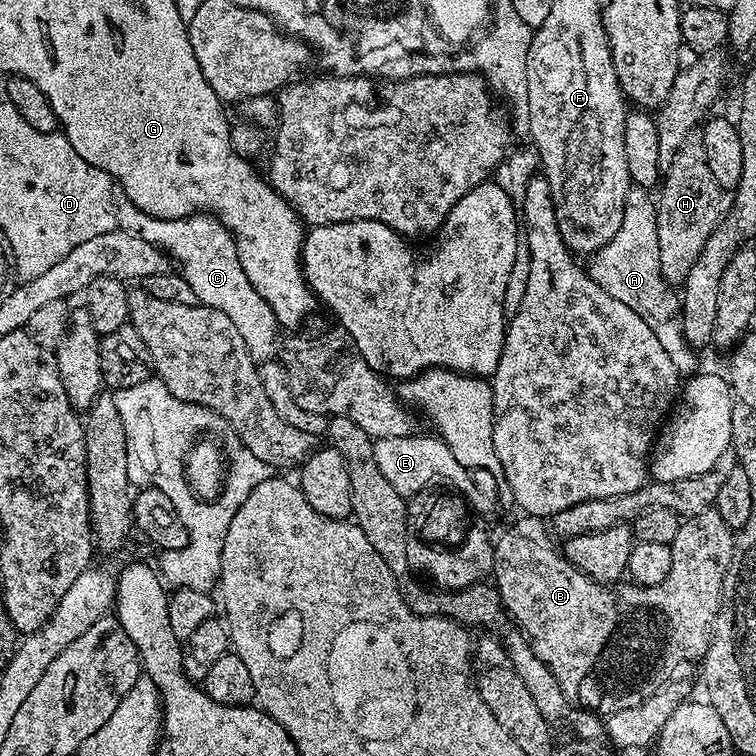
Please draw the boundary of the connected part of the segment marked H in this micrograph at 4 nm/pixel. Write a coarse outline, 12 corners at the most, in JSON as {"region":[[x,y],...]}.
{"region":[[701,131],[667,165],[661,272],[684,282],[728,208]]}

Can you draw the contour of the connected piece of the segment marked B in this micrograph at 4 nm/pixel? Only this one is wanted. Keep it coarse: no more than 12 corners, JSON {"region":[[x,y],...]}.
{"region":[[541,517],[494,586],[564,695],[639,708],[712,644],[734,530],[681,523],[658,586],[599,584]]}

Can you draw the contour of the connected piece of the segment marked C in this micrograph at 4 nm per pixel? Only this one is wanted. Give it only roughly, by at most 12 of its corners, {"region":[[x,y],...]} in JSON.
{"region":[[115,199],[118,228],[171,257],[257,365],[282,329],[215,216],[163,220]]}

